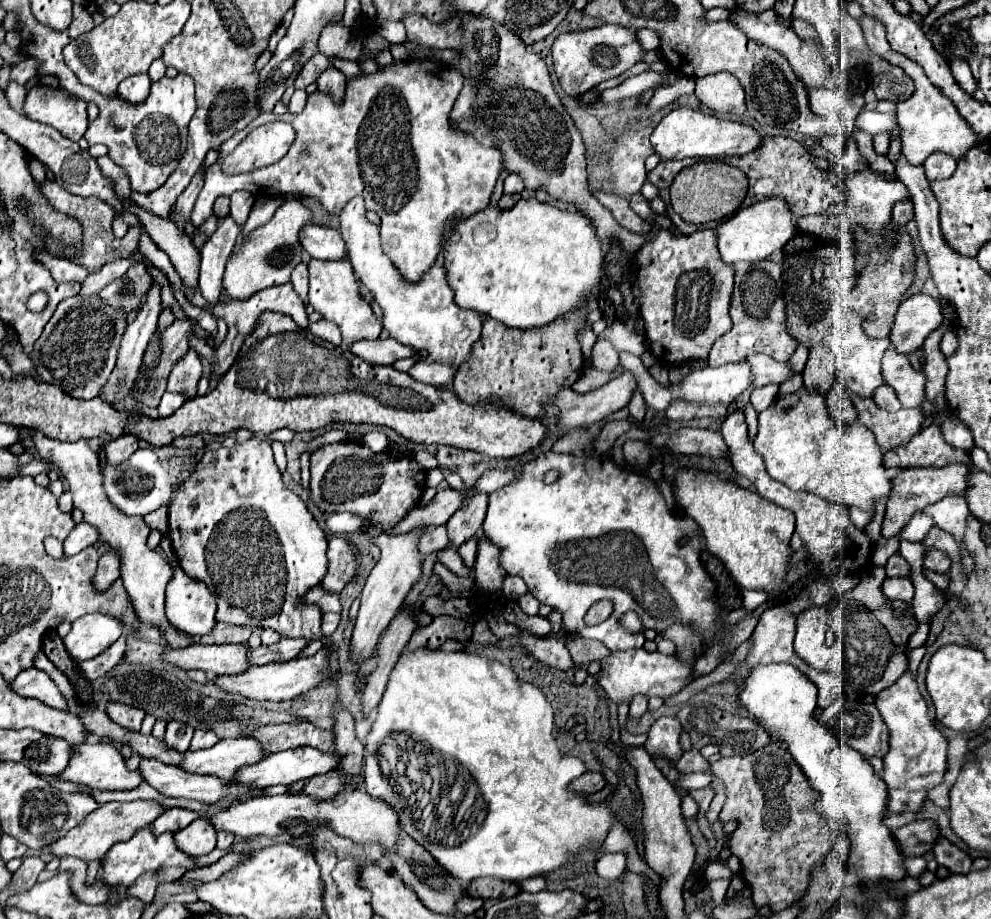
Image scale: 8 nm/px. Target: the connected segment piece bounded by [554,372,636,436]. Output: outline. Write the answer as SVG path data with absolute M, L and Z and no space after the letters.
M624 372L624 376L618 376L616 380L610 380L608 384L604 384L602 388L586 392L586 394L578 394L574 390L560 392L560 396L556 396L556 400L554 400L560 408L560 418L558 418L558 424L556 424L558 436L568 434L574 428L582 428L582 426L590 426L594 422L600 422L602 418L606 418L606 416L614 414L616 410L624 408L630 402L630 396L632 396L634 388L636 388L636 380L634 380L632 372Z

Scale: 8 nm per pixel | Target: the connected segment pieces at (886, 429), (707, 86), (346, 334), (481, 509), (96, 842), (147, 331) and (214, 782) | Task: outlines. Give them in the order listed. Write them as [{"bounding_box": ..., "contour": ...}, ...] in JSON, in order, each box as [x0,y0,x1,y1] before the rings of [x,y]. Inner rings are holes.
[{"bounding_box":[852,394,935,452],"contour":[[[852,394],[852,402],[858,412],[858,420],[874,432],[882,452],[908,444],[918,432],[922,432],[935,420],[935,416],[928,416],[924,420],[924,414],[918,408],[888,412],[880,408],[872,398],[860,398],[858,394]]]},{"bounding_box":[696,72,746,116],"contour":[[[728,72],[696,78],[696,96],[702,104],[716,112],[730,112],[736,116],[742,116],[746,112],[744,88],[736,76]]]},{"bounding_box":[308,260,382,348],"contour":[[[310,260],[310,294],[308,304],[322,314],[322,318],[336,322],[342,330],[342,346],[350,348],[358,340],[376,340],[382,332],[382,322],[370,310],[370,304],[360,296],[358,280],[354,276],[352,264],[348,260],[338,262],[324,262],[324,260]]]},{"bounding_box":[445,473,488,546],"contour":[[[456,473],[447,475],[445,480],[451,488],[468,492],[468,504],[464,504],[464,508],[460,508],[460,512],[456,512],[446,522],[448,536],[450,536],[452,544],[460,546],[466,540],[470,540],[482,526],[484,516],[486,516],[486,506],[488,506],[488,494],[484,494],[484,492],[478,494],[471,487],[464,486],[462,479]]]},{"bounding_box":[48,800,166,862],"contour":[[[134,800],[134,802],[106,802],[100,804],[94,812],[90,812],[82,824],[72,828],[66,836],[56,840],[54,844],[48,846],[48,850],[54,856],[78,856],[86,862],[102,858],[112,844],[130,840],[138,830],[150,826],[162,812],[166,812],[166,806],[158,804],[156,800]]]},{"bounding_box":[104,284,162,404],"contour":[[[154,284],[150,288],[148,298],[146,298],[144,306],[140,308],[136,320],[128,326],[128,330],[124,334],[124,340],[122,340],[120,352],[118,352],[116,368],[108,380],[108,386],[104,388],[106,402],[110,402],[110,404],[128,396],[128,392],[132,388],[132,380],[136,380],[136,372],[140,368],[144,348],[146,348],[154,328],[156,328],[156,316],[160,314],[160,308],[162,308],[160,294],[162,294],[162,286]],[[120,378],[124,380],[124,386],[118,390]]]},{"bounding_box":[140,760,264,804],"contour":[[[142,760],[140,762],[140,772],[144,776],[144,780],[156,788],[160,794],[164,794],[166,798],[186,798],[186,800],[198,800],[202,804],[216,804],[218,800],[224,798],[234,798],[236,802],[246,802],[250,798],[258,798],[264,796],[264,788],[258,786],[246,786],[242,782],[226,782],[218,776],[200,776],[200,774],[190,774],[182,768],[172,768],[168,764],[160,764],[158,760]]]}]

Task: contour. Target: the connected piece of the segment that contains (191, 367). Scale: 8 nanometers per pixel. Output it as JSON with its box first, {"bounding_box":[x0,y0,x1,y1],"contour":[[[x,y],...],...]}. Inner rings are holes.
{"bounding_box":[168,348,202,396],"contour":[[[190,348],[174,366],[168,376],[170,392],[188,392],[188,396],[196,396],[196,384],[202,374],[202,362],[194,348]]]}

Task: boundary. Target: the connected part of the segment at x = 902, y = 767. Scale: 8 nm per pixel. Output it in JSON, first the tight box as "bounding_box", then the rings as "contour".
{"bounding_box":[876,672,948,812],"contour":[[[906,672],[890,688],[876,696],[876,706],[890,730],[890,752],[884,756],[884,782],[888,784],[888,812],[918,812],[928,790],[942,784],[948,762],[948,740],[928,716],[928,706],[916,688],[916,680]]]}

